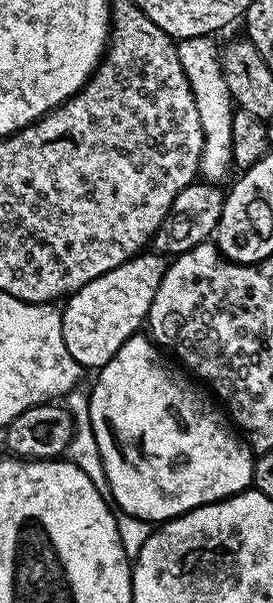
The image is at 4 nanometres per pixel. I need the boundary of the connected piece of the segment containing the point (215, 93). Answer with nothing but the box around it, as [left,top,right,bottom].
[177,36,235,183]

